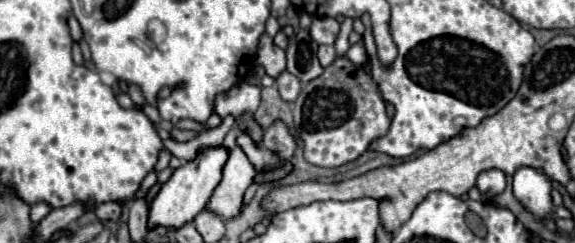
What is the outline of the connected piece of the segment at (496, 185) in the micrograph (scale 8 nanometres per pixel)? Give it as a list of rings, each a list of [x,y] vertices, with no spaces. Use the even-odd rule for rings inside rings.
[[[497,169],[483,171],[477,177],[477,189],[481,191],[481,195],[487,195],[489,199],[495,199],[505,189],[505,175]]]

